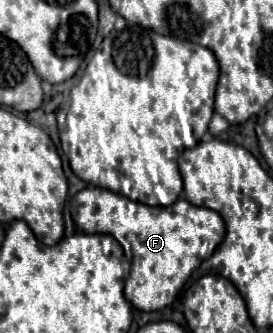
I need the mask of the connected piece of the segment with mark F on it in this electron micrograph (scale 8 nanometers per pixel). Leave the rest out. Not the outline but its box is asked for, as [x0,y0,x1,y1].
[70,186,226,312]

